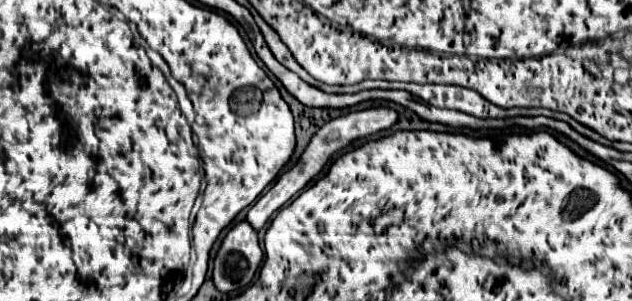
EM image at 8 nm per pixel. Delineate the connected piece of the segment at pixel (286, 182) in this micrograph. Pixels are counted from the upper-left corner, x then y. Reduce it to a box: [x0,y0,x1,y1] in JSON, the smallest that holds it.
[247,107,399,231]

